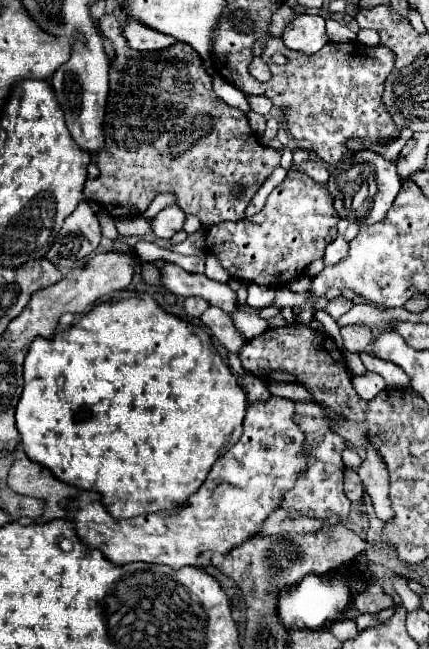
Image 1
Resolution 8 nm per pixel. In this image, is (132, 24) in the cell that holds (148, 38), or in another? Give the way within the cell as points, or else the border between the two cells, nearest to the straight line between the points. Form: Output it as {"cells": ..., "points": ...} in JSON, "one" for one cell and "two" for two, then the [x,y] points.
{"cells":"one","points":[[140,33]]}

